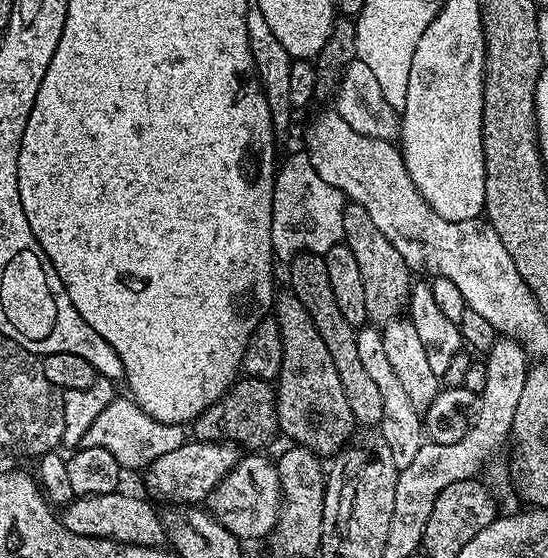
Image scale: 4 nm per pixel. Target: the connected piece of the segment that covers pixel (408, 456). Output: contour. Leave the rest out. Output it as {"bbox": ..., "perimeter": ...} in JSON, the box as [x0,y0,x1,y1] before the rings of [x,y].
{"bbox":[357,325,425,469],"perimeter":[[[364,325],[358,328],[357,353],[361,356],[363,368],[369,372],[369,377],[377,384],[377,390],[381,393],[382,412],[377,430],[380,435],[385,437],[389,449],[393,449],[393,461],[402,469],[405,465],[409,465],[409,461],[413,461],[413,457],[417,457],[417,449],[421,449],[425,442],[425,423],[423,419],[422,421],[419,420],[420,408],[415,407],[413,401],[409,401],[404,386],[401,385],[400,379],[397,378],[397,373],[393,370],[393,364],[391,364],[389,357],[385,353],[383,332],[378,326]]]}

